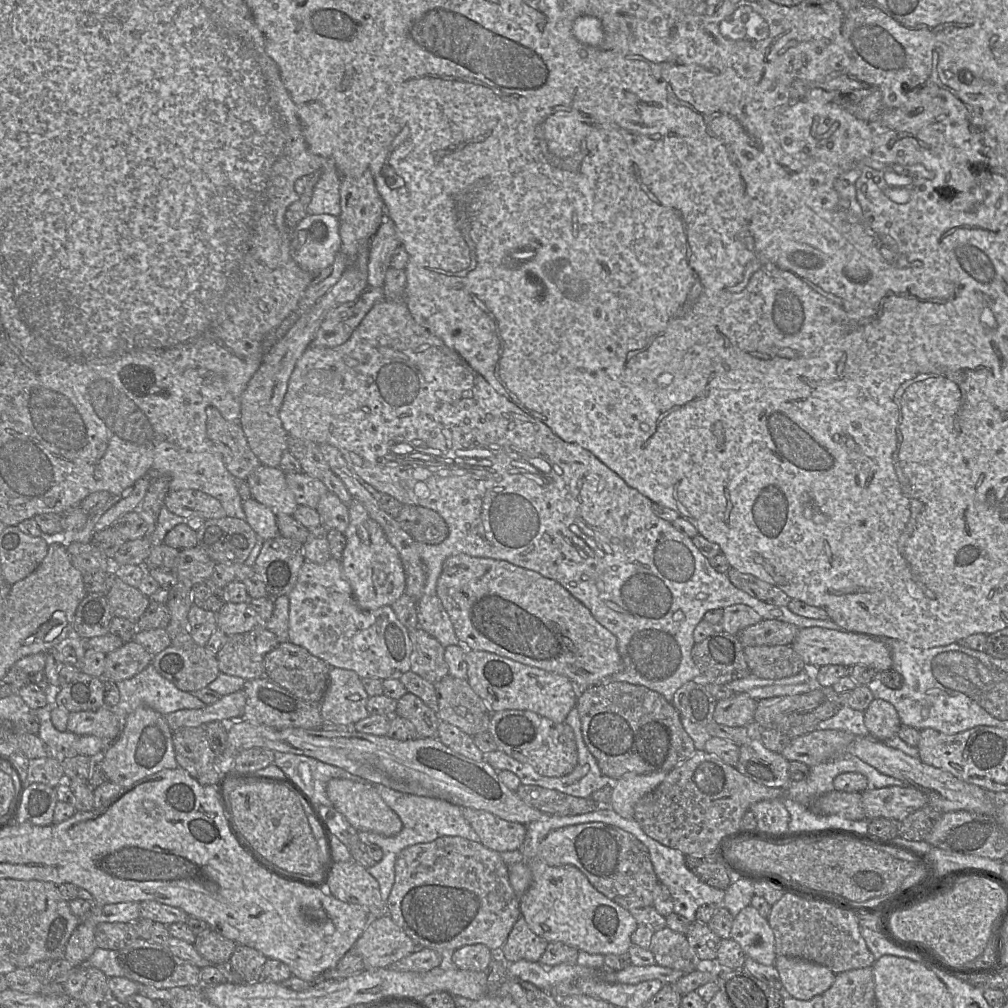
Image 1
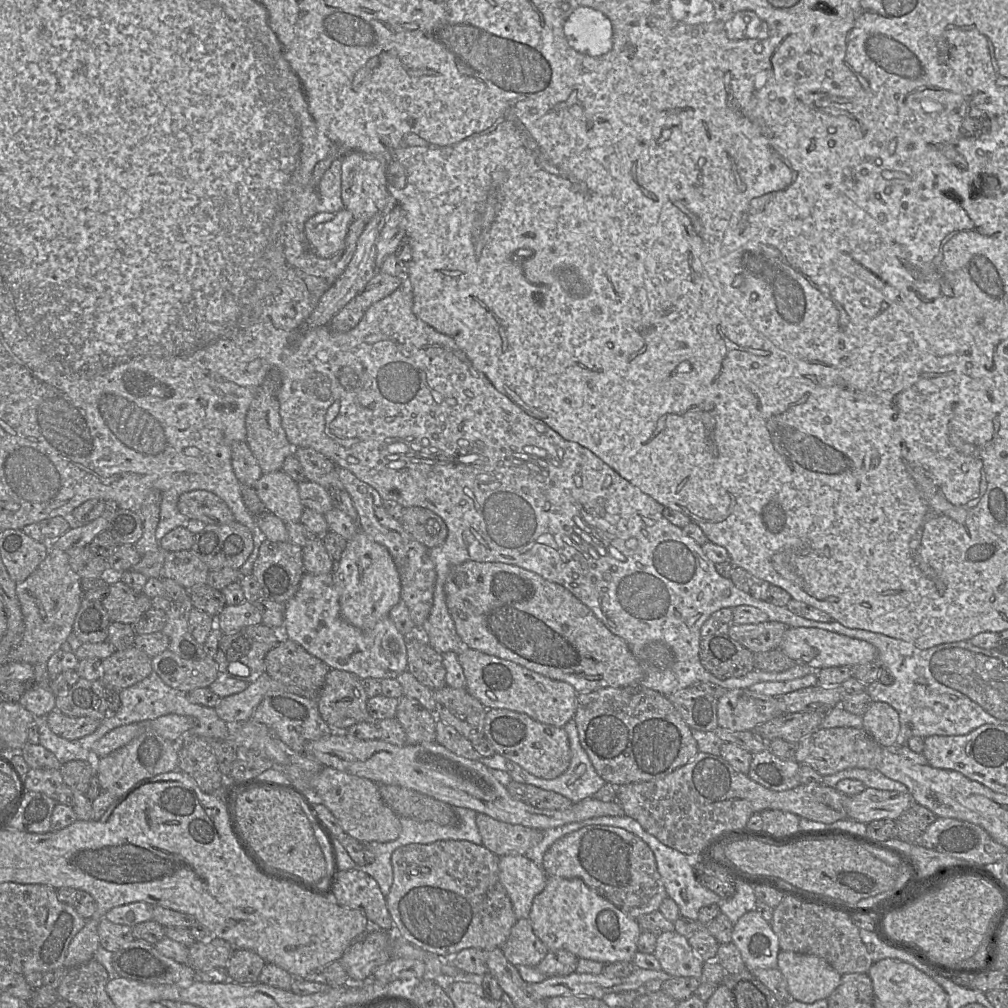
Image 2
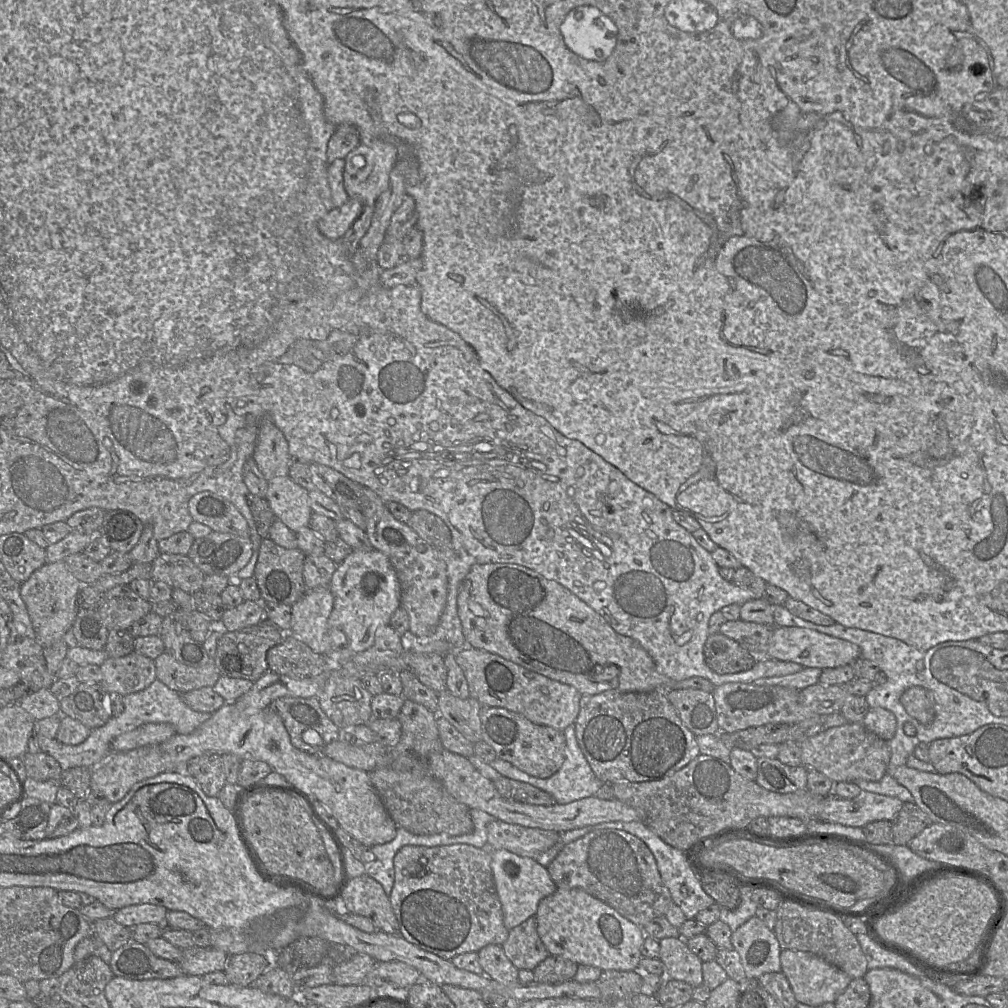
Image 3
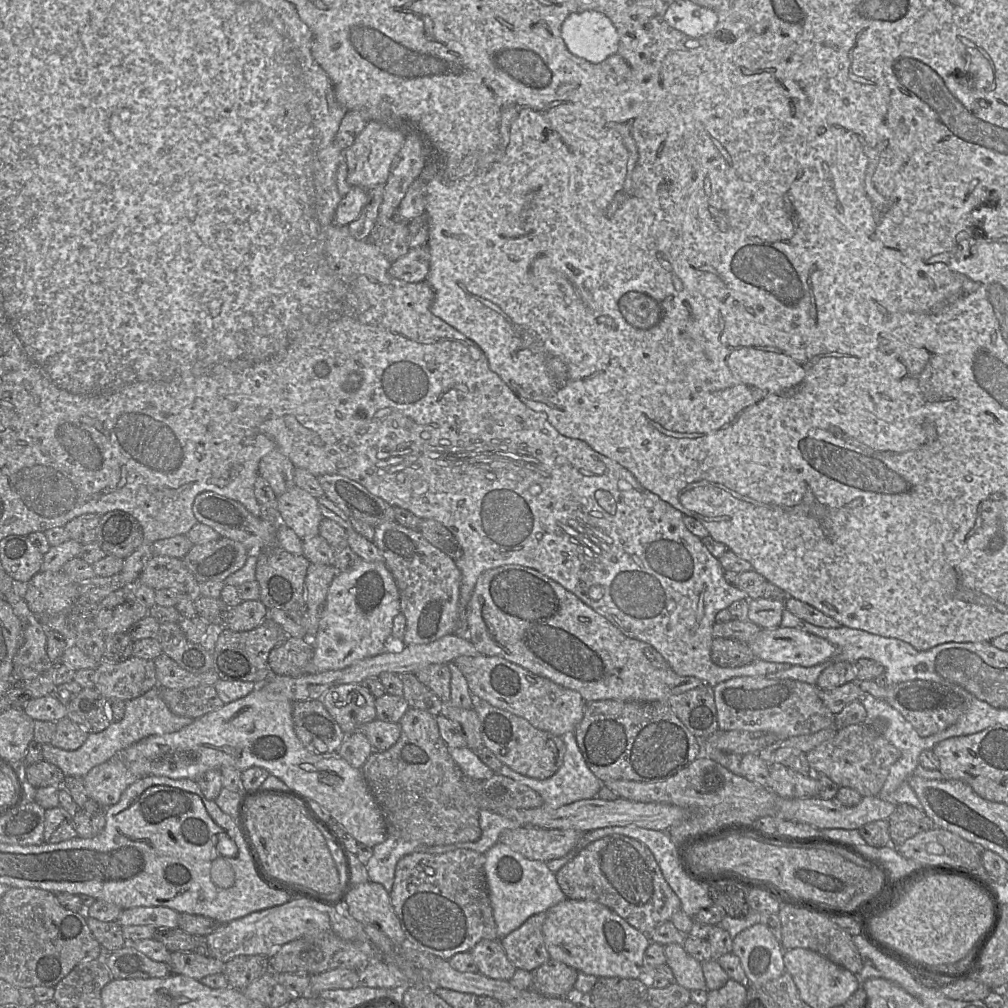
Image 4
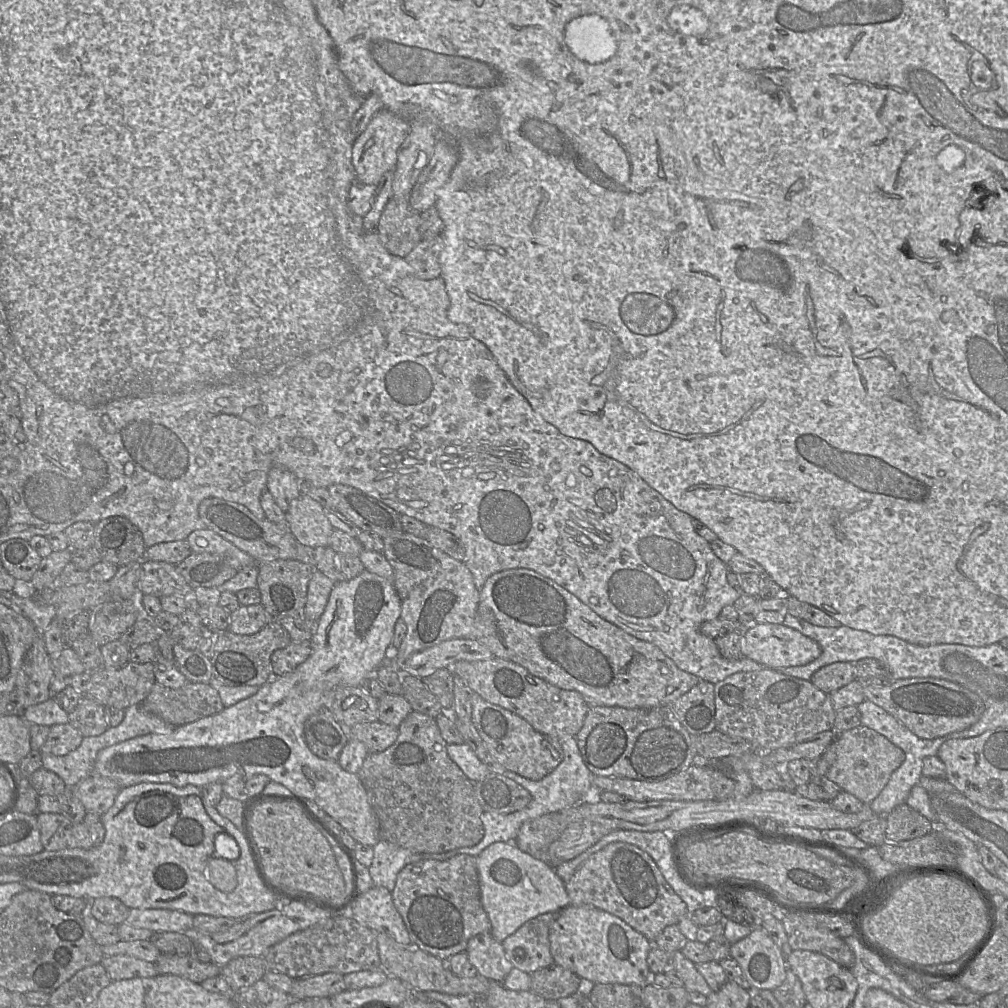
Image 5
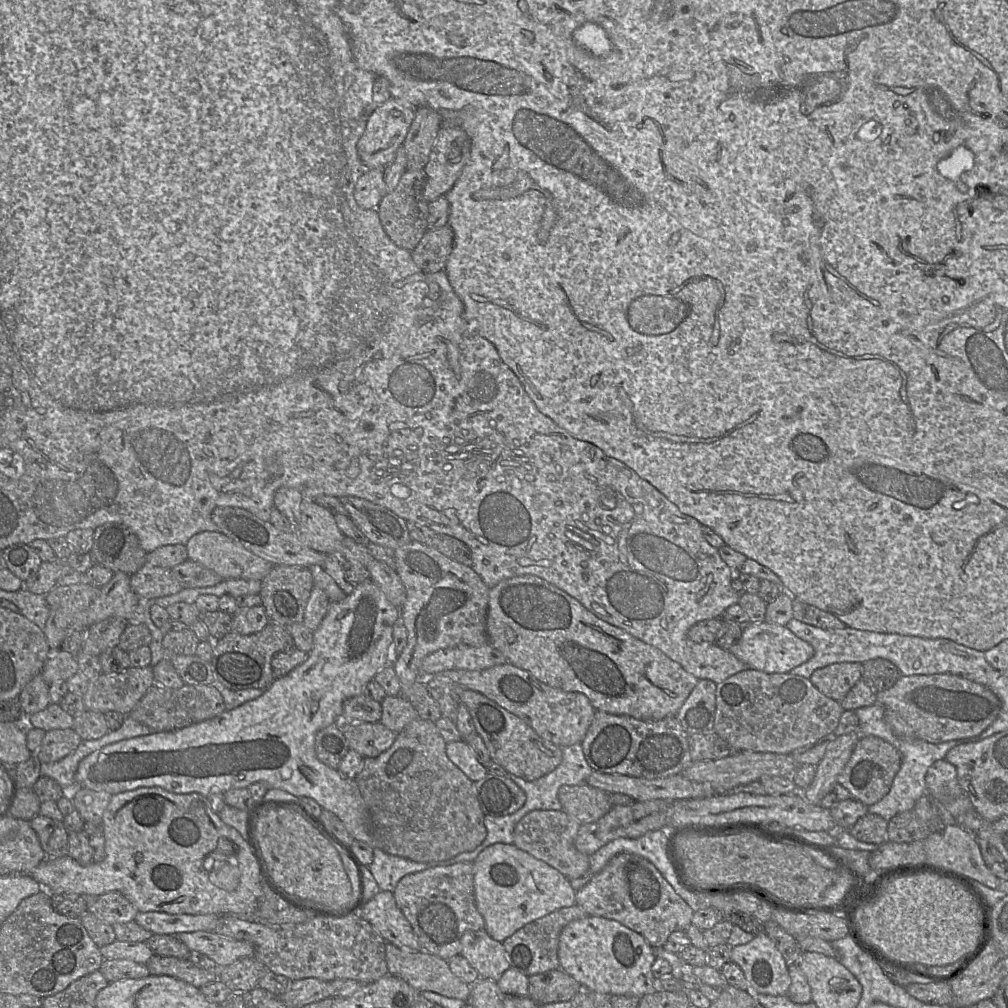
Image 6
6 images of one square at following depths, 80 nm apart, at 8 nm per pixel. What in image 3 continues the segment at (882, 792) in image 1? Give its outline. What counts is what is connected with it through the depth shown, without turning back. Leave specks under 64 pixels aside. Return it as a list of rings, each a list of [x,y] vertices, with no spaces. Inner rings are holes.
[[[863,790],[852,799],[831,794],[822,800],[822,821],[860,828],[879,820],[892,822],[903,804],[896,797]]]

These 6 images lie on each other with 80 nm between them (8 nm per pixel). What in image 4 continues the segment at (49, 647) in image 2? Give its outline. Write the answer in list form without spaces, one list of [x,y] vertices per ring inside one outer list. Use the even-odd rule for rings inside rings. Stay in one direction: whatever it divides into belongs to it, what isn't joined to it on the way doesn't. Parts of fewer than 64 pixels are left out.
[[[40,571],[27,583],[23,596],[29,610],[41,620],[67,614],[78,597],[78,584],[63,571]]]

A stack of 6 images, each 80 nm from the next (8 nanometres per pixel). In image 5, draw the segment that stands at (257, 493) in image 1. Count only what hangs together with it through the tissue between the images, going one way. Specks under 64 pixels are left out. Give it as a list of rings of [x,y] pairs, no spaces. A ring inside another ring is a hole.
[[[301,494],[290,503],[285,516],[285,525],[299,543],[311,548],[329,546],[335,528],[319,502]]]

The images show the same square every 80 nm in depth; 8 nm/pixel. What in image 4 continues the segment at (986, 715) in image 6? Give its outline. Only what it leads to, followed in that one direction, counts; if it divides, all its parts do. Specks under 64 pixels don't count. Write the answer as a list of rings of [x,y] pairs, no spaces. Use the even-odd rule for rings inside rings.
[[[873,680],[860,681],[861,699],[867,695],[886,701],[896,709],[921,737],[931,736],[953,725],[966,711],[966,701],[950,688],[926,680],[912,680],[897,685],[878,686]]]

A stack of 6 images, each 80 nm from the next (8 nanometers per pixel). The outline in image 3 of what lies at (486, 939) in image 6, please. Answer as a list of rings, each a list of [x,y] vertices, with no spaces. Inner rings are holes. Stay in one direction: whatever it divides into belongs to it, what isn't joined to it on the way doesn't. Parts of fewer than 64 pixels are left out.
[[[489,944],[478,952],[479,963],[488,976],[506,985],[518,981],[518,969],[512,964],[502,950],[502,946]]]

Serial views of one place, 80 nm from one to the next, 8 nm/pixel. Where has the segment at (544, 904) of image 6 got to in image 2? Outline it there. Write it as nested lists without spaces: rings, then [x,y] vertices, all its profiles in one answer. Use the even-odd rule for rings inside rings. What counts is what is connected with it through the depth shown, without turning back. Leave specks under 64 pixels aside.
[[[523,855],[499,859],[499,880],[509,896],[516,919],[528,919],[534,897],[543,891],[547,875],[541,866]]]

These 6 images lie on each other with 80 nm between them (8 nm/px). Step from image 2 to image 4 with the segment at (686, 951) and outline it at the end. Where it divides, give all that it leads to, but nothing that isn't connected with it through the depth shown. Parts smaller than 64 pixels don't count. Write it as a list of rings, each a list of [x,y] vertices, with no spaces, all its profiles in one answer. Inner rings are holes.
[[[664,945],[664,952],[666,963],[672,969],[677,984],[690,991],[707,990],[701,963],[688,954],[683,945]]]

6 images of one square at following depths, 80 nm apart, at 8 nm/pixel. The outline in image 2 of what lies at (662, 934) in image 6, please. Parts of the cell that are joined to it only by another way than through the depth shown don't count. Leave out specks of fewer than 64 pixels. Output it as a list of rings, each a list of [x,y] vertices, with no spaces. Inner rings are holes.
[[[590,825],[558,839],[545,852],[542,868],[547,876],[581,879],[633,919],[659,910],[668,896],[649,846],[635,834],[619,827]]]

